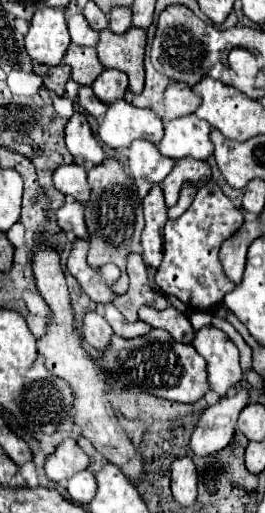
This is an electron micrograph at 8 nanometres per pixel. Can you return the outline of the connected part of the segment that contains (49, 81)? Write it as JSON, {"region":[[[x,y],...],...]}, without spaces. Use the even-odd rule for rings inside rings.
{"region":[[[34,65],[34,73],[44,79],[44,87],[56,95],[64,95],[64,85],[70,79],[70,69],[68,65],[58,65],[58,67],[48,67],[48,65]]]}

